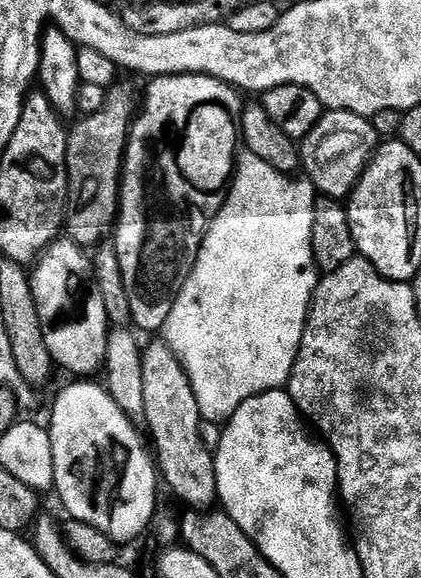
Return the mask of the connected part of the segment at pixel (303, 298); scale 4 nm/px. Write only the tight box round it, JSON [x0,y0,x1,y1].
[164,152,320,423]

